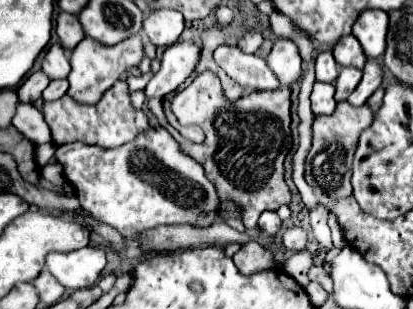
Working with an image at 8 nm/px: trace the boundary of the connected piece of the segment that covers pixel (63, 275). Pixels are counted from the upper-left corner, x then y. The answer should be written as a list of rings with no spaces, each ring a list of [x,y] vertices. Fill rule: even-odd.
[[[93,246],[73,252],[49,252],[45,266],[67,290],[89,288],[105,268],[105,252]]]

